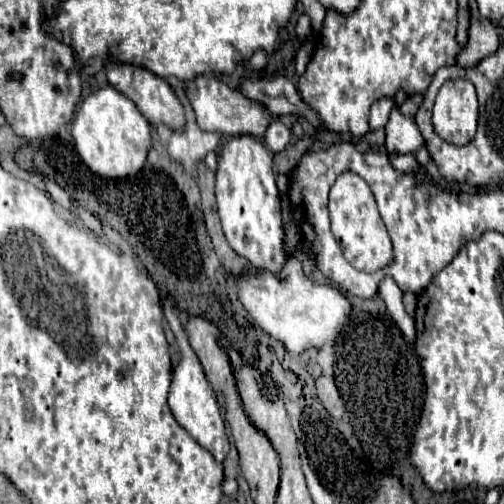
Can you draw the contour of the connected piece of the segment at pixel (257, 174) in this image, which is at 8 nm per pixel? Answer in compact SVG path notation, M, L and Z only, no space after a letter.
M252 136L230 138L222 148L216 170L216 202L222 230L232 250L246 258L256 270L278 276L288 262L280 194L272 170L272 158Z

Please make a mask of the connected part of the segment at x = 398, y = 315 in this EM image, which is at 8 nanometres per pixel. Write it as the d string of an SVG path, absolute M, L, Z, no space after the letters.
M386 276L382 282L380 282L380 288L378 288L380 296L384 298L386 302L386 308L388 308L388 314L392 316L392 320L398 324L398 328L402 330L404 338L408 338L408 342L414 342L416 338L416 326L414 326L414 318L410 318L404 310L404 304L402 304L402 290L398 288L398 284Z

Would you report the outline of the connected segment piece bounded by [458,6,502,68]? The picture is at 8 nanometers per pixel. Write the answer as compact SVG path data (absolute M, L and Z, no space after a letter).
M470 8L470 34L468 34L468 46L460 52L458 66L462 68L474 68L478 66L486 56L492 56L500 48L500 32L492 22L480 16L478 8Z

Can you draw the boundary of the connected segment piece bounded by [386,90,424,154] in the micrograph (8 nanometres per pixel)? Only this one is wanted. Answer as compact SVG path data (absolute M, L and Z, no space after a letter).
M400 90L394 97L395 106L386 124L386 148L392 154L414 154L424 146L424 138L414 122L414 118L406 118L400 114L400 106L407 98Z

